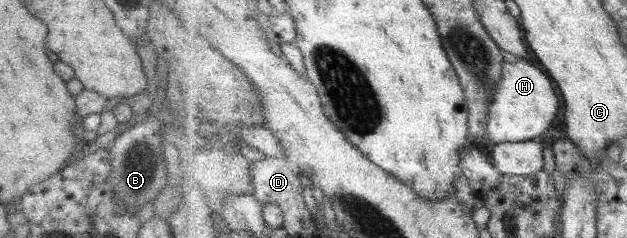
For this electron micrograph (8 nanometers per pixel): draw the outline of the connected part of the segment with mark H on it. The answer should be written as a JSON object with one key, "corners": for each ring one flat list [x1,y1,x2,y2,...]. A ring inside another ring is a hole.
{"corners":[[508,58,505,62,504,71,502,71,502,82,496,86,492,104,490,104,490,113,487,114,486,138,484,143,498,145,504,142,530,142,538,140,541,134,548,132,552,127,552,120,558,116,560,108,560,98,558,92,546,72,536,68,534,64,525,59]]}

